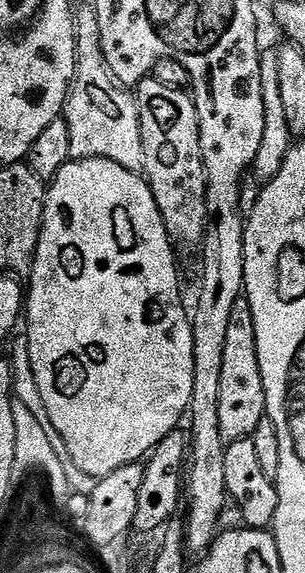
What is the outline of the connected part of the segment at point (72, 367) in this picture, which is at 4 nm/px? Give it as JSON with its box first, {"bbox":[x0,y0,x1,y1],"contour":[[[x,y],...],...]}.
{"bbox":[25,157,193,479],"contour":[[[102,157],[101,159],[85,159],[84,161],[76,161],[74,159],[67,162],[67,165],[61,169],[57,176],[50,178],[49,188],[47,191],[46,213],[43,216],[43,230],[39,236],[39,246],[35,252],[35,260],[33,262],[33,272],[30,274],[31,285],[29,281],[29,304],[25,309],[25,317],[29,322],[31,320],[31,369],[35,372],[35,385],[39,388],[39,397],[43,400],[43,405],[47,408],[47,417],[51,420],[50,428],[59,432],[59,437],[63,440],[63,445],[67,448],[66,456],[71,456],[70,464],[80,469],[85,476],[90,479],[98,479],[100,477],[108,477],[113,475],[117,470],[124,469],[127,465],[133,465],[142,462],[144,458],[150,454],[152,449],[157,447],[157,443],[161,443],[161,439],[165,439],[180,424],[179,421],[184,420],[185,414],[191,408],[191,396],[193,395],[193,331],[191,330],[192,318],[189,316],[189,309],[183,306],[183,293],[179,290],[179,269],[175,266],[175,249],[173,238],[167,233],[167,228],[163,222],[161,211],[157,207],[157,203],[153,199],[153,191],[147,186],[146,180],[136,170],[121,167],[121,163],[113,163],[109,159]]]}

